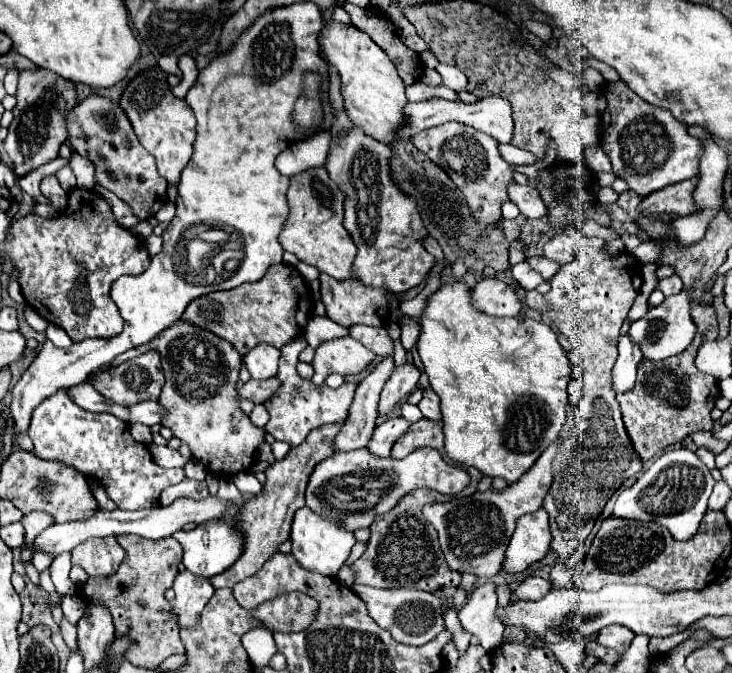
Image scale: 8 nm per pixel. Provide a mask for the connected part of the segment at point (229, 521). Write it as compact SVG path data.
M221 478L217 498L229 504L219 518L201 522L195 530L189 530L189 532L179 530L179 532L173 534L173 538L183 548L183 564L185 564L185 568L189 572L193 572L197 576L205 576L205 578L217 576L217 574L225 572L227 568L231 568L239 560L239 556L243 554L243 548L245 548L245 538L243 538L243 532L239 530L239 512L243 508L241 492L235 488L235 484L231 480Z

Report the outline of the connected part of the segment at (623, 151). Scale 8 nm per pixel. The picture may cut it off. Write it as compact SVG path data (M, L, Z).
M611 82L603 88L607 110L601 114L601 148L609 156L617 178L625 180L637 194L651 194L663 186L689 180L699 172L703 142L687 132L671 112L641 100L625 82Z

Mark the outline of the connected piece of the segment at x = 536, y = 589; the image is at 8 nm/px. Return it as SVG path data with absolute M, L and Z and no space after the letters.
M527 576L515 590L517 596L545 596L551 590L551 582L539 576Z

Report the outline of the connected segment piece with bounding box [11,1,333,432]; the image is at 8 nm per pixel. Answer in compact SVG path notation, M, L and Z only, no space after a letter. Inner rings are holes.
M310 1L265 12L225 56L211 60L199 72L197 82L185 96L187 106L197 118L195 154L181 172L177 214L163 232L163 250L151 258L143 274L121 276L111 290L125 320L123 332L113 338L83 340L71 344L67 350L59 350L45 340L23 378L13 386L11 414L15 432L27 432L31 412L43 398L55 394L57 388L85 382L89 372L109 364L121 352L149 342L179 320L195 298L257 280L271 264L281 262L283 248L279 234L289 216L289 178L279 174L273 164L277 154L283 152L293 138L299 138L291 124L291 112L299 98L305 70L323 74L325 122L321 128L329 128L333 122L331 102L327 98L329 72L327 64L319 58L317 44L322 26L321 10ZM269 24L287 24L293 42L291 66L277 82L259 74L253 66L253 44Z

